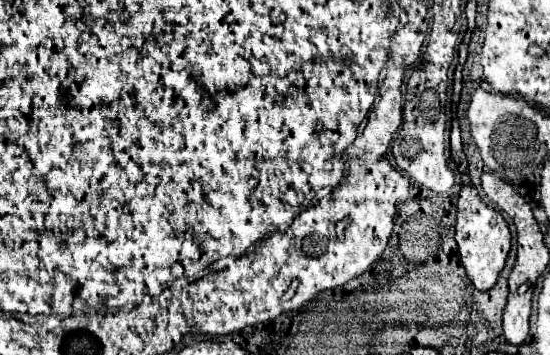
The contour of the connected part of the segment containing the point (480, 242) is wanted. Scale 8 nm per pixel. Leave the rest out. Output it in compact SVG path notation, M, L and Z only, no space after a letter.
M462 185L460 191L457 202L455 241L459 245L461 263L469 275L469 279L473 281L473 285L479 291L491 289L505 265L505 259L507 259L507 253L511 247L511 233L509 233L505 219L495 209L487 207L481 201L477 189L471 185Z

